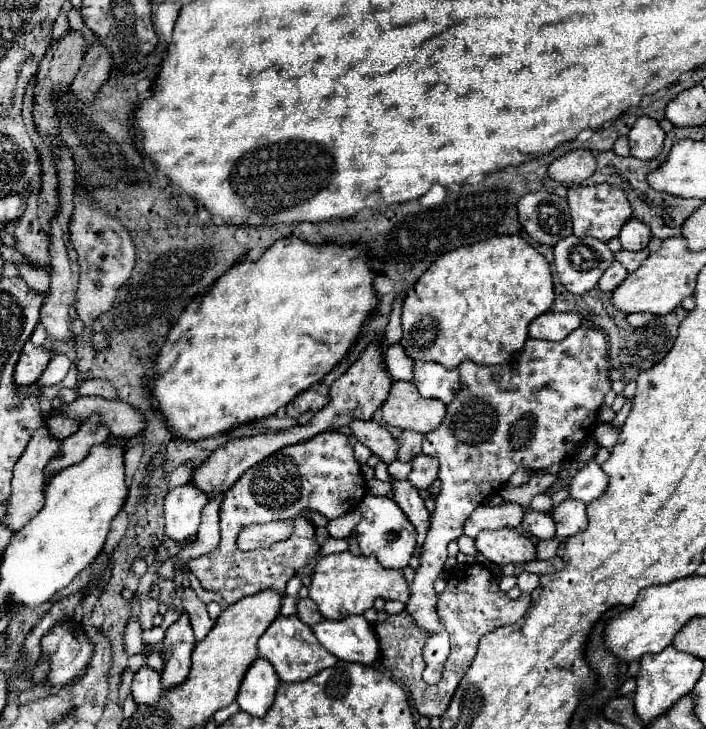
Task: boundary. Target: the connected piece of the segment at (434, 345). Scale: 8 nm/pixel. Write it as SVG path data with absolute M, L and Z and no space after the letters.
M495 235L473 245L457 247L455 251L449 251L431 263L431 267L409 289L403 301L401 343L413 361L433 361L441 363L445 369L457 369L461 361L473 361L477 365L511 365L515 353L523 351L523 345L529 337L529 323L547 313L553 301L555 293L547 259L525 239Z

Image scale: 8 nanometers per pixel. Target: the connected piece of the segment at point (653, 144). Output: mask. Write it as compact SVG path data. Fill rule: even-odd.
M639 117L635 121L635 125L633 125L633 129L629 131L627 139L629 139L629 147L631 147L631 155L633 157L651 161L663 149L665 131L661 129L661 125L655 119Z

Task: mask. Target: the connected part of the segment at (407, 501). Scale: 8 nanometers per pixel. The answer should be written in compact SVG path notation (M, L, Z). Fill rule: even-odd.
M393 479L391 485L393 485L393 499L403 509L403 513L409 517L413 527L417 529L417 535L419 535L417 543L421 545L425 541L425 535L429 529L429 511L425 509L425 503L419 497L417 489L407 479L403 479L403 481Z

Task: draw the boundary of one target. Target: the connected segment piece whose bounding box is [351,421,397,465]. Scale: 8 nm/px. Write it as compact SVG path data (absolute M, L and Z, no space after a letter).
M355 421L351 423L353 435L371 449L373 455L377 455L383 463L393 463L397 459L397 439L385 429L381 427L377 421Z

